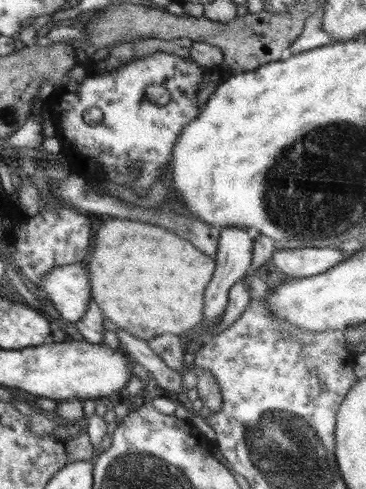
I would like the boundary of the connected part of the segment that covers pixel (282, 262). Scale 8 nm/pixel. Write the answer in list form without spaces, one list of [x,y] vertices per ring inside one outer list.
[[[281,248],[281,250],[277,250],[273,254],[271,262],[281,272],[285,272],[285,276],[289,276],[289,278],[303,278],[325,272],[347,258],[349,256],[343,256],[337,248],[301,248],[301,250],[283,250]]]

